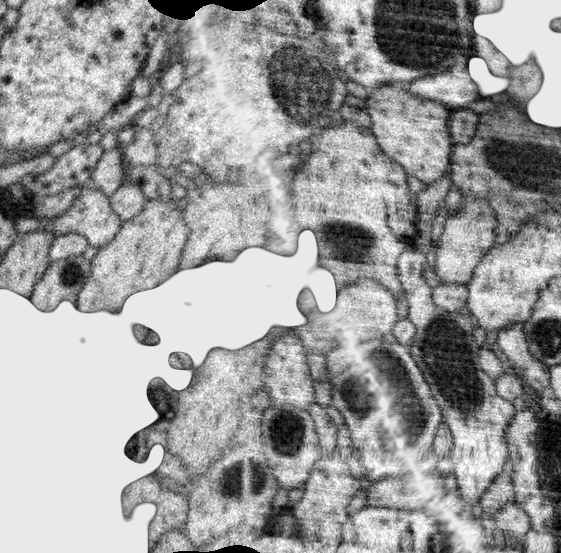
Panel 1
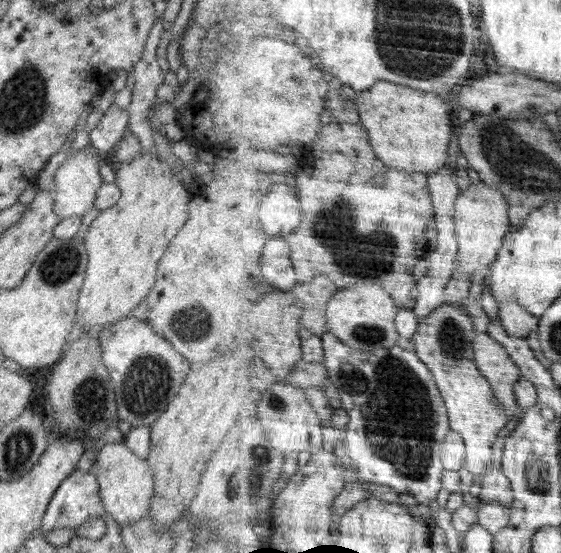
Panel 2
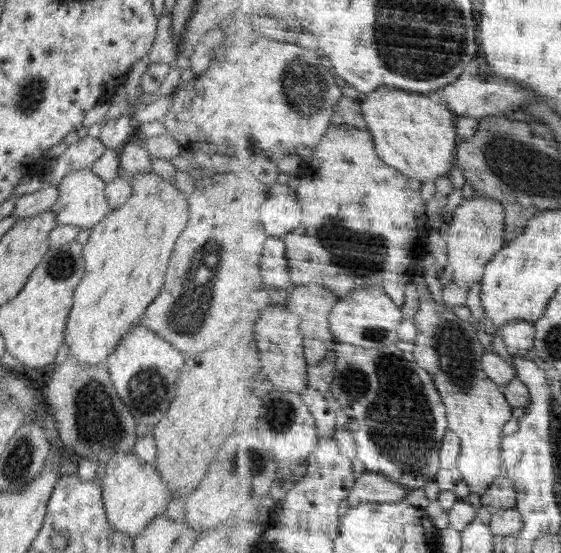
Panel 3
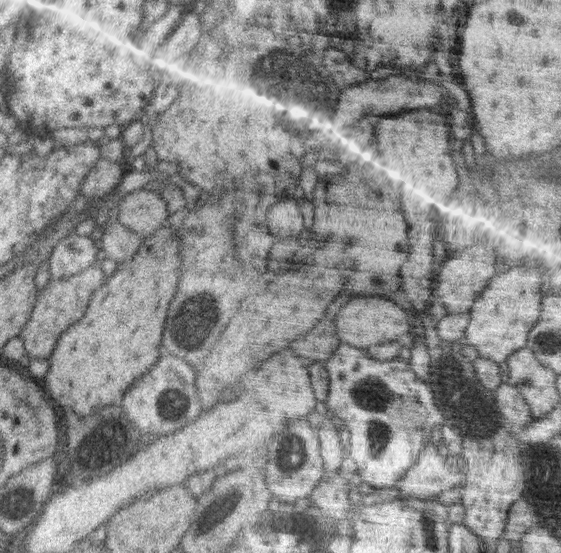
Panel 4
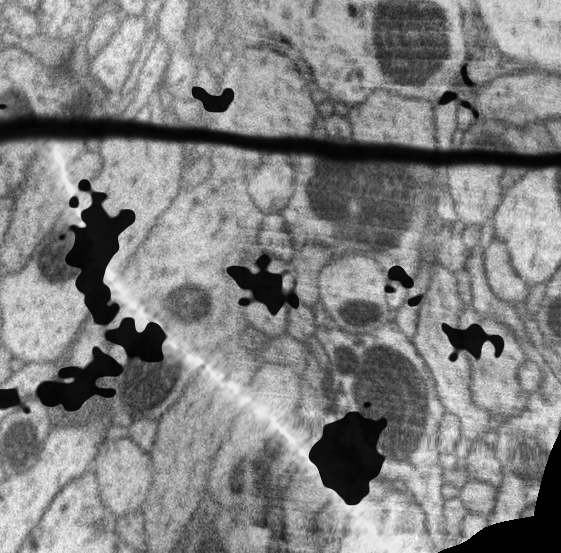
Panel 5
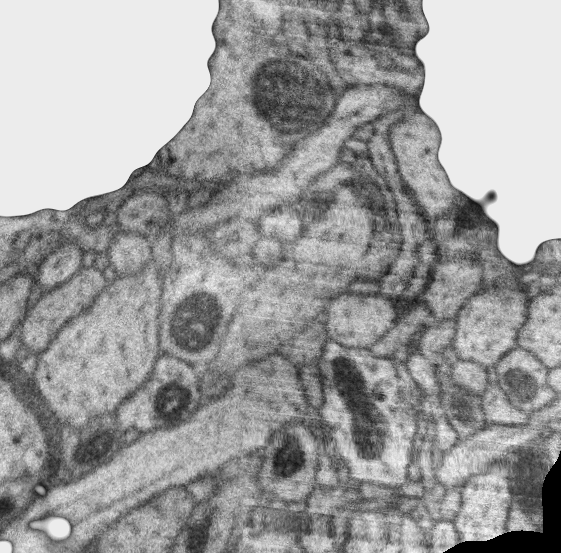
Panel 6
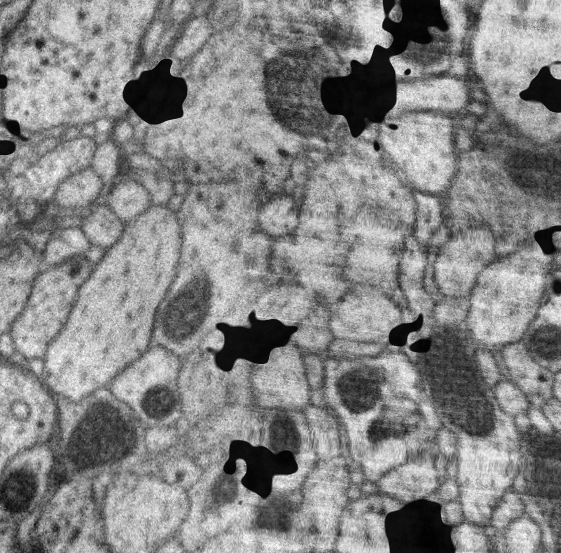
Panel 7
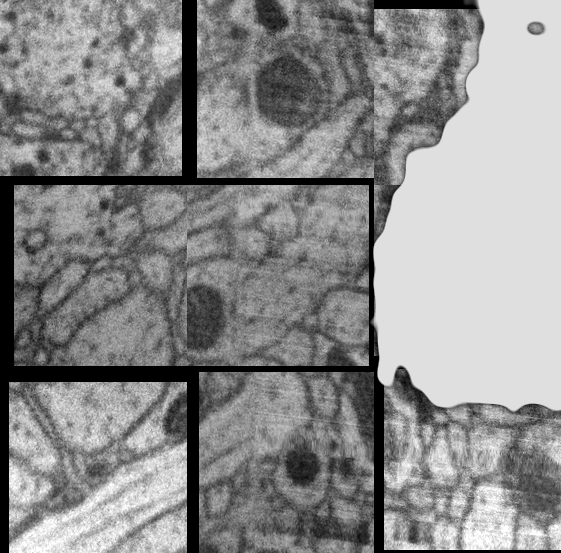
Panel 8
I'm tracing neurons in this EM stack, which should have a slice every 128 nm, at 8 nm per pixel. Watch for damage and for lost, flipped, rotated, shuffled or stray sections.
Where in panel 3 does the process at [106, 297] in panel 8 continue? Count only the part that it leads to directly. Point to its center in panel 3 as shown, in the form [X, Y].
[33, 325]

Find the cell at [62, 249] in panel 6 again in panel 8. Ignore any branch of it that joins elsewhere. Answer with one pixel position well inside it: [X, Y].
[70, 277]

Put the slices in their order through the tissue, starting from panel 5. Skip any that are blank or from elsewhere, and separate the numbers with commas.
5, 2, 3, 1, 7, 4, 6, 8

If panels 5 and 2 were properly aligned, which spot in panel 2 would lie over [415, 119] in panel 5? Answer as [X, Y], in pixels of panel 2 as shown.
[420, 104]

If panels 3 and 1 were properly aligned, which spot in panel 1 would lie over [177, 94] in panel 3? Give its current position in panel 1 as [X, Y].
[181, 101]

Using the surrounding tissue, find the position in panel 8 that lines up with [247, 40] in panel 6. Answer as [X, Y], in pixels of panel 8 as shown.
[257, 33]

